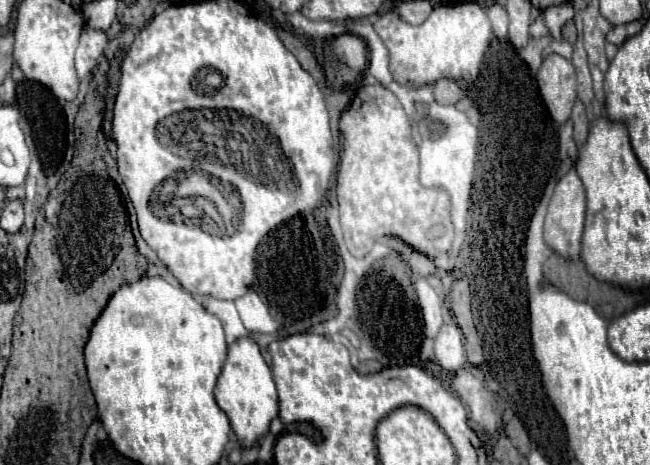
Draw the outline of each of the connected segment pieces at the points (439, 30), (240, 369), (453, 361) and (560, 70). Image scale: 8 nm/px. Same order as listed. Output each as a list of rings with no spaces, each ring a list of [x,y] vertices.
[[[470,2],[456,6],[438,6],[420,26],[412,26],[404,22],[396,12],[388,12],[374,22],[374,30],[390,50],[392,76],[400,82],[418,86],[432,84],[436,82],[436,78],[474,82],[480,74],[484,52],[494,38],[492,24],[484,8]]]
[[[248,336],[228,346],[228,358],[214,388],[214,398],[216,404],[226,412],[240,446],[252,448],[270,432],[270,422],[278,416],[277,387],[260,346]]]
[[[456,324],[442,326],[440,334],[434,338],[434,352],[438,364],[448,370],[456,372],[466,364],[466,348],[464,348],[464,334]]]
[[[548,54],[536,80],[550,116],[558,124],[564,124],[576,100],[576,72],[572,62],[558,54]]]

